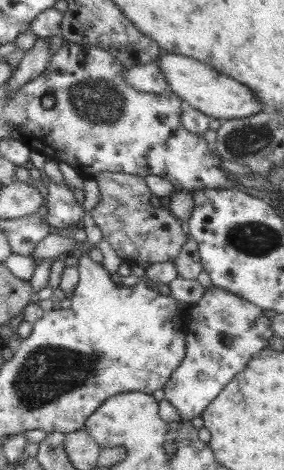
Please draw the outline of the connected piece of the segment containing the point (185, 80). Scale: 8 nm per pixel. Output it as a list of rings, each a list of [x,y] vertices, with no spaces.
[[[164,49],[158,63],[175,94],[181,96],[186,104],[192,105],[209,116],[217,119],[242,119],[265,110],[265,104],[249,86],[245,86],[243,82],[231,78],[228,74],[223,74],[209,63],[201,62],[201,59],[171,53]]]

